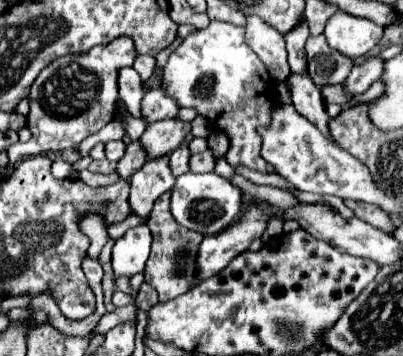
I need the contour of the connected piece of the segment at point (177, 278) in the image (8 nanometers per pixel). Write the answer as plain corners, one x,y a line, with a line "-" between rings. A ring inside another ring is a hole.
169,192
161,194
155,200
147,224
153,236
153,244
151,244
151,256
147,260
143,276
145,282
157,290
159,302
165,304
165,300
173,300
191,290
193,280
197,276
197,248
203,240
203,234
187,230
173,220
173,214
169,212

